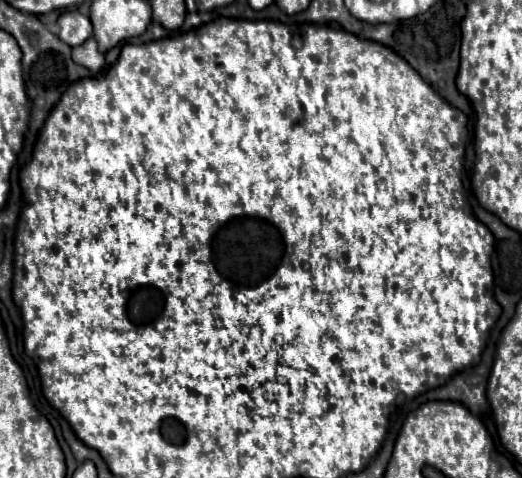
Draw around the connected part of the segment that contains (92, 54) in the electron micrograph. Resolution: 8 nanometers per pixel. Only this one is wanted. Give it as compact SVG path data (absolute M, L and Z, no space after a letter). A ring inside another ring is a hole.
M91 37L83 45L73 47L73 61L77 65L87 67L89 71L99 71L105 65L103 53L97 49L97 41Z

